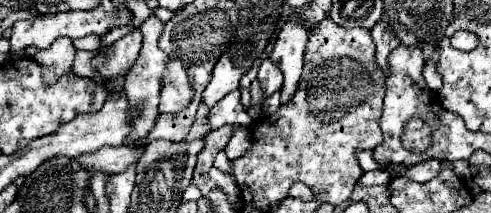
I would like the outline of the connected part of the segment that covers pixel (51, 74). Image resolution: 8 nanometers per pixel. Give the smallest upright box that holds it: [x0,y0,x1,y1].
[34,38,76,84]

